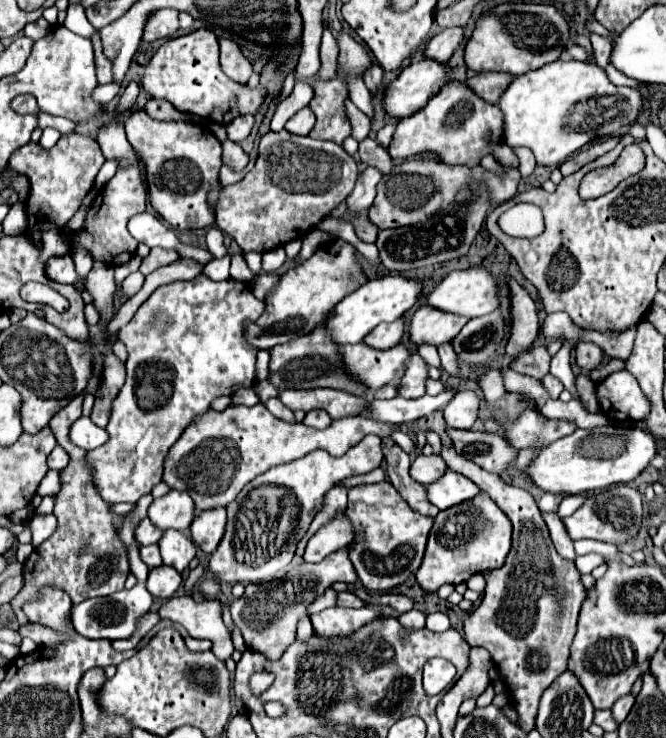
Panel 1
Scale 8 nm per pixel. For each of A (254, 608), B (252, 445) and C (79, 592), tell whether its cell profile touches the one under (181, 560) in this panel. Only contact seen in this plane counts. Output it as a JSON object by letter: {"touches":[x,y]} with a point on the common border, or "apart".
{"A":"apart","B":"apart","C":"apart"}

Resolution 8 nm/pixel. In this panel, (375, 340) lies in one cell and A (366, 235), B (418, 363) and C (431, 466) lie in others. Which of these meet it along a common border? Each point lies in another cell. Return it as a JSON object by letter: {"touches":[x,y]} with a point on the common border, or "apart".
{"A":"apart","B":"apart","C":"apart"}

